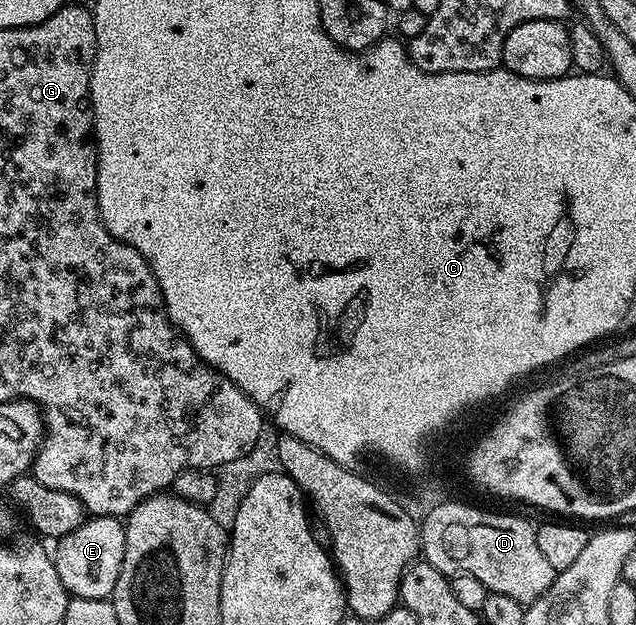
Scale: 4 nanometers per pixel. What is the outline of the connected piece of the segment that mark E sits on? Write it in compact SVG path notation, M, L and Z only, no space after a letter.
M89 516L75 532L63 536L56 543L57 550L52 551L53 563L59 572L59 580L63 580L63 588L75 598L87 600L108 599L115 588L115 580L119 580L119 572L123 564L123 552L125 551L125 527L120 518L102 518Z

